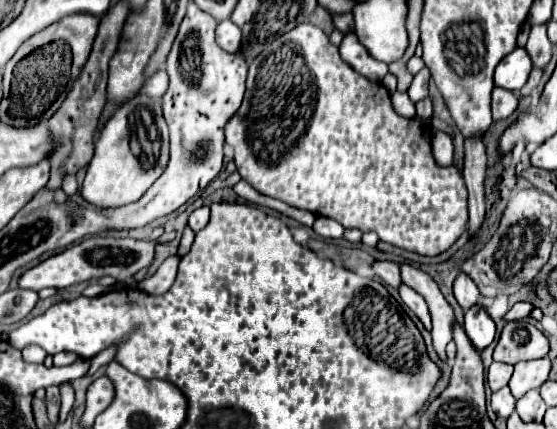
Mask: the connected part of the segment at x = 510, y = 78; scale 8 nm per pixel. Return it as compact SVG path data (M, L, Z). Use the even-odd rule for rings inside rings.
M517 47L507 57L503 57L501 65L497 65L495 85L505 87L509 91L519 91L529 79L531 69L533 69L533 63L529 61L529 53L525 53L523 47Z

